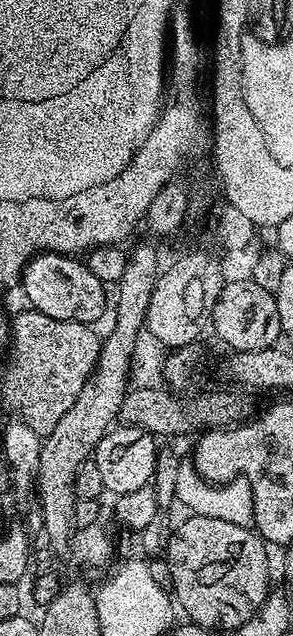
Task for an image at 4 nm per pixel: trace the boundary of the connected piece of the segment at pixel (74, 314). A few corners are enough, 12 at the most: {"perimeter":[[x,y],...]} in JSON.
{"perimeter":[[36,253],[22,269],[29,308],[93,326],[107,286],[87,262]]}

